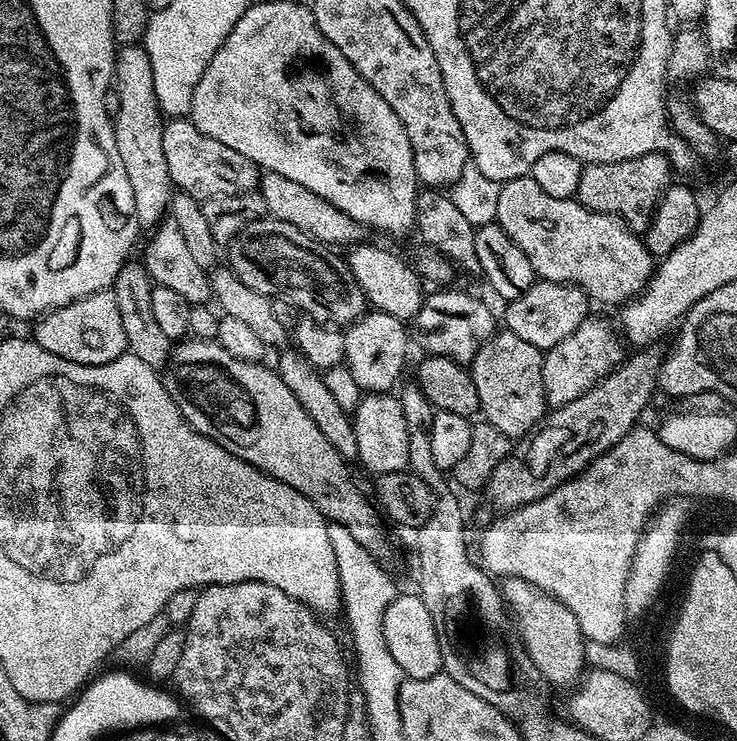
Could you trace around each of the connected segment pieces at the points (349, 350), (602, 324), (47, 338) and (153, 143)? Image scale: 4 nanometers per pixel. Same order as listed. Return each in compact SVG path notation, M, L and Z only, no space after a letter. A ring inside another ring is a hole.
M368 310L360 319L347 325L344 341L344 364L350 374L354 374L354 382L358 382L361 393L388 394L401 383L400 375L403 374L404 363L408 360L408 344L410 348L410 332L405 321L385 312Z
M589 318L570 334L570 338L562 338L558 346L544 352L542 366L542 382L544 383L544 398L549 409L560 408L563 404L574 402L582 394L586 394L605 376L625 359L626 352L620 349L620 340L616 332L604 320Z
M110 290L95 292L86 298L78 298L61 308L45 312L35 321L34 339L42 350L58 354L79 364L105 364L114 362L119 356L128 352L126 330L122 330L122 317L118 314L118 302Z
M140 44L121 47L116 53L114 69L114 142L121 155L122 166L134 190L136 223L141 229L155 229L169 215L174 185L169 176L162 149L166 117L160 111L154 94L154 70L150 58ZM116 96L116 104L115 104Z

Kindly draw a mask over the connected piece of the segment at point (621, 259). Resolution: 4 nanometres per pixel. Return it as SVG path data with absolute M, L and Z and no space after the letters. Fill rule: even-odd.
M531 174L501 183L495 223L499 224L502 230L506 230L506 234L510 234L518 250L522 250L526 258L530 258L530 266L534 266L539 279L553 280L559 284L574 284L586 293L589 301L627 305L644 291L652 279L654 257L649 254L643 239L623 220L590 210L575 198L550 198L550 194L546 194L546 190L542 190L542 186L534 182Z

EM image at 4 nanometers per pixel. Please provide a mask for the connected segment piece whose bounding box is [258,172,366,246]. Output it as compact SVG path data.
M264 172L260 178L258 191L260 197L266 202L268 216L271 219L290 222L290 226L302 230L302 234L314 238L320 244L355 246L365 239L364 225L358 223L354 218L350 218L350 214L342 214L342 210L338 210L330 202L318 198L318 194L306 190L306 186L300 185L299 182L290 182L290 178L282 178L282 174Z

